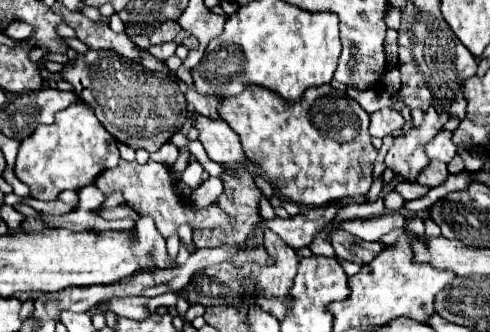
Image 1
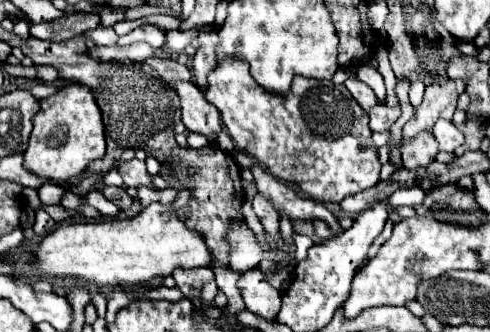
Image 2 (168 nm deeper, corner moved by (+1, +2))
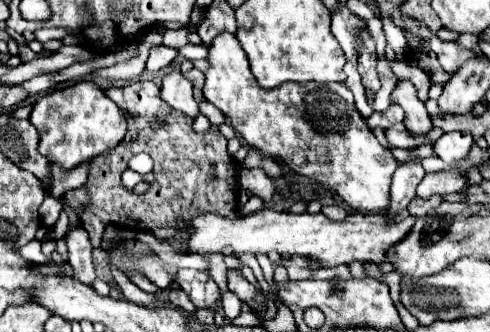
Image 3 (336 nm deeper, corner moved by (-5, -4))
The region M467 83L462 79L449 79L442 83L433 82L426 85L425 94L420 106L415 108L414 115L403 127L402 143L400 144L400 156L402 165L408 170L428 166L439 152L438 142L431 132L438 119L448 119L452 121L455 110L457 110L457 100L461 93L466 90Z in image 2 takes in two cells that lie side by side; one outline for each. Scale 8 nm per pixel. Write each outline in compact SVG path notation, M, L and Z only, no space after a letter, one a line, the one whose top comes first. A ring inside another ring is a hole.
M449 79L442 83L433 82L426 85L420 106L403 127L402 141L411 140L423 130L432 130L438 119L452 121L457 100L466 90L467 83L462 79Z
M423 130L411 140L402 141L400 156L402 165L408 170L428 166L439 152L438 142L431 130Z

